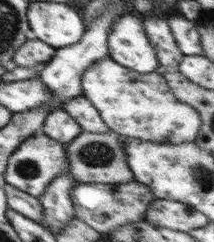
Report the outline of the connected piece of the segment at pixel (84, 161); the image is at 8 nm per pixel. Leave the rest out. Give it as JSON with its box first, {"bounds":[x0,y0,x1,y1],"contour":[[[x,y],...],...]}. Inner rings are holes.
{"bounds":[66,131,133,183],"contour":[[[82,131],[66,146],[70,175],[75,183],[129,183],[133,172],[126,160],[124,145],[114,133],[91,133]]]}

